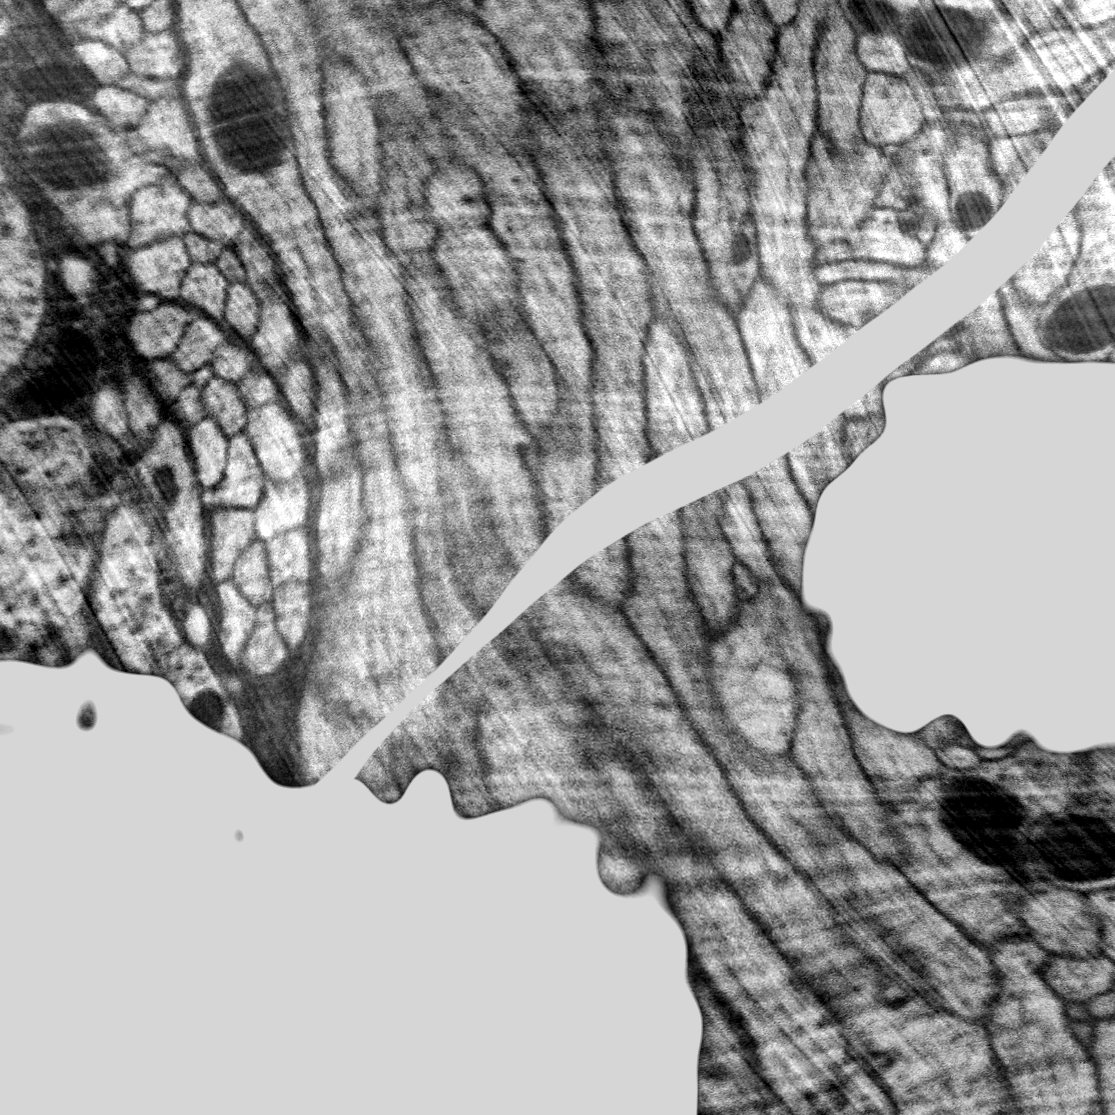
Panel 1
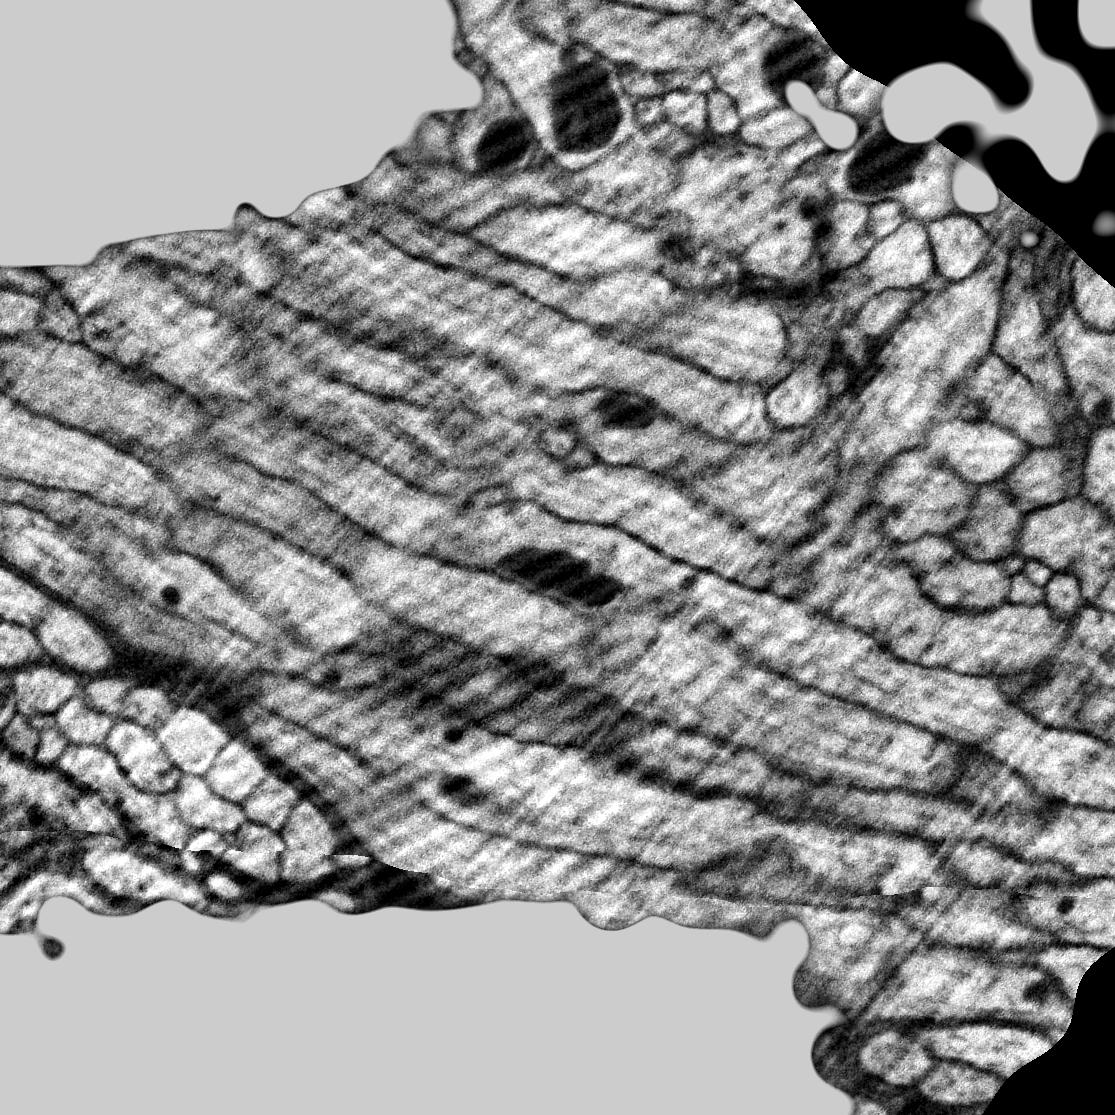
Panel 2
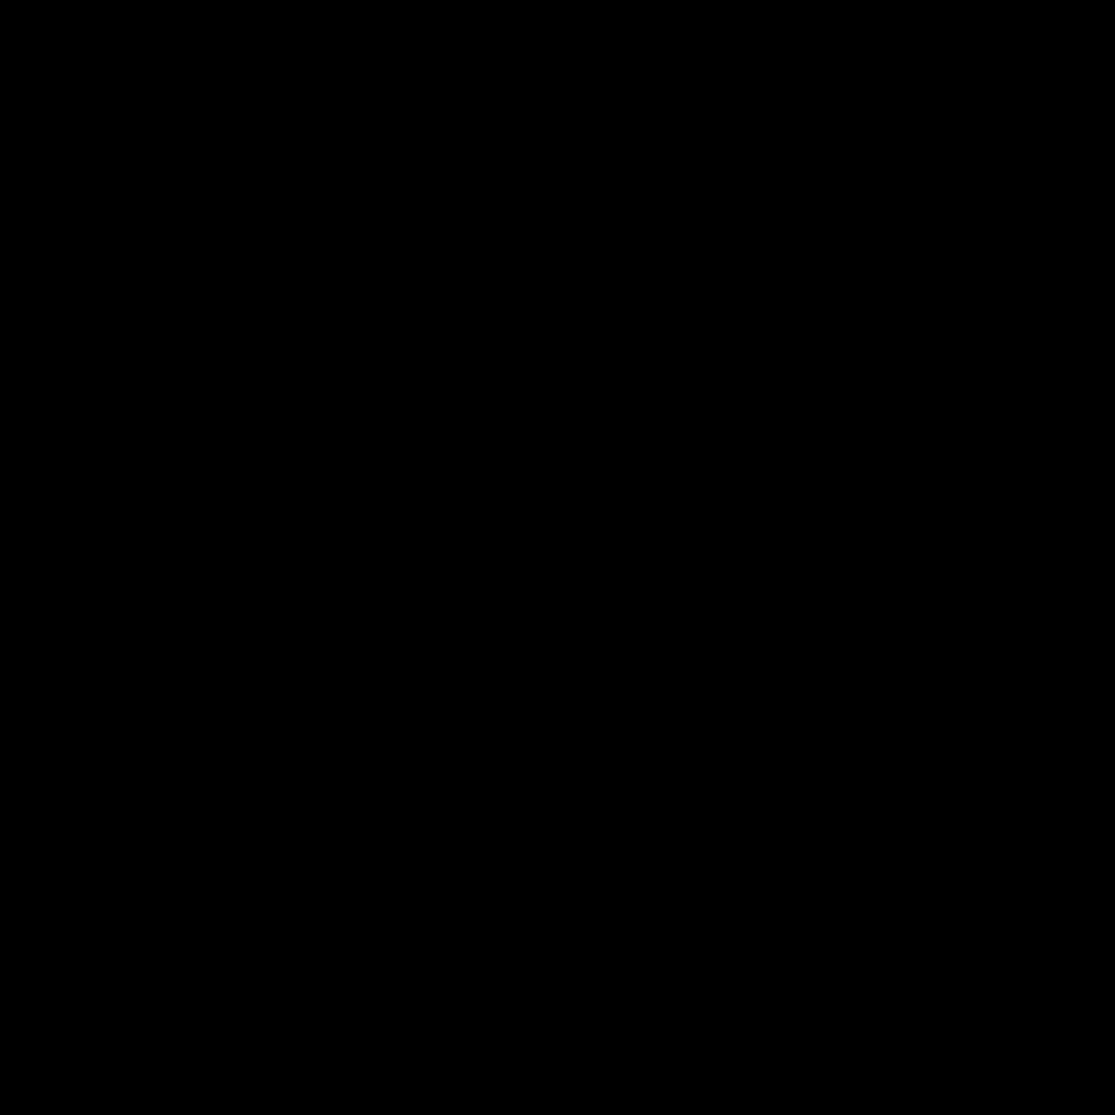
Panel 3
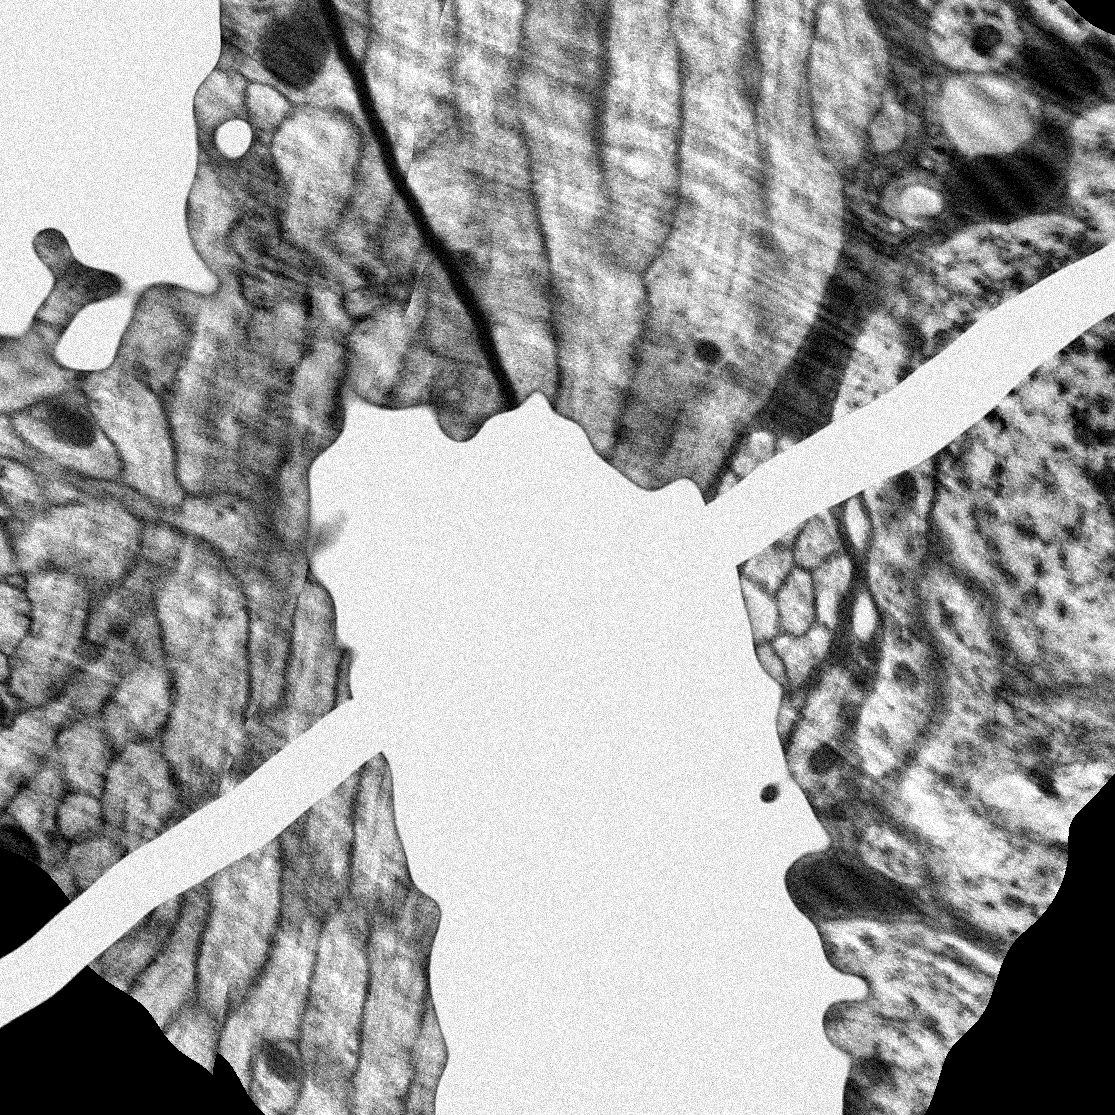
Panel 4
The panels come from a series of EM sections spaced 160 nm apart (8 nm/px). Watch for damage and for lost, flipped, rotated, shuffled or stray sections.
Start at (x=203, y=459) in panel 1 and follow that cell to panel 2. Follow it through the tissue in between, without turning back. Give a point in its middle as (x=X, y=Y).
(x=95, y=767)

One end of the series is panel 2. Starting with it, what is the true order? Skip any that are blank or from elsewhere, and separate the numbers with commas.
2, 4, 1

